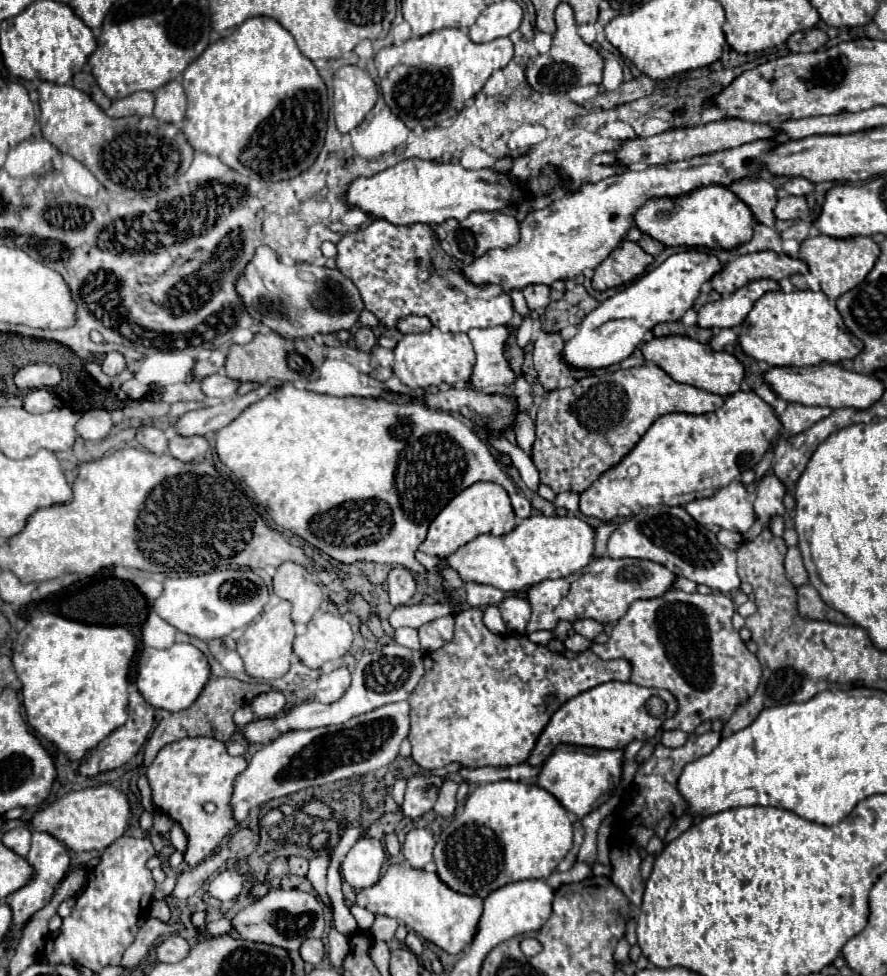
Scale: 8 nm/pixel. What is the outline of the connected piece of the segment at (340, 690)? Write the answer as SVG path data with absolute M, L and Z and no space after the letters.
M339 667L339 669L333 669L329 673L323 673L317 679L315 699L319 703L333 703L333 701L343 697L349 683L351 683L351 673L347 667Z

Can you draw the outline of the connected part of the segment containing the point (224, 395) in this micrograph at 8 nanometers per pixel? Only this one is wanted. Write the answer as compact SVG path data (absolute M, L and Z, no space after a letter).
M209 375L209 377L203 377L199 381L201 385L201 391L207 395L207 397L215 397L215 399L229 399L229 397L235 397L235 391L239 387L237 381L225 377L225 375Z

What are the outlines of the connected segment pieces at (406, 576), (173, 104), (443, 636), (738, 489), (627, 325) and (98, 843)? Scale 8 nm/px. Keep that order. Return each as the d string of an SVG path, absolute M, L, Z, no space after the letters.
M391 569L389 577L389 597L391 603L409 603L415 593L415 579L407 569Z
M171 81L155 91L155 117L167 123L179 125L185 117L187 97L179 81Z
M449 613L445 617L421 625L419 627L421 653L431 653L449 643L453 639L453 631L455 631L455 613Z
M739 481L719 489L713 497L687 503L685 511L701 525L719 525L737 533L747 533L755 523L753 503L747 499L747 491Z
M689 249L667 257L659 267L629 283L581 321L581 331L565 343L565 361L579 369L599 369L623 361L657 323L679 321L683 313L693 307L701 285L721 269L721 261L705 251Z
M99 785L99 787L89 787L81 791L73 791L63 795L59 801L47 805L41 809L33 821L31 827L37 831L53 833L59 841L63 841L69 849L73 851L105 851L113 841L125 835L125 831L133 823L133 811L129 797L115 789L113 785Z

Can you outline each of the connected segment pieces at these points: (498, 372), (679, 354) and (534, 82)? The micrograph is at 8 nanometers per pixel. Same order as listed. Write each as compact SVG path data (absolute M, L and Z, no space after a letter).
M507 327L471 329L467 333L477 353L477 363L471 375L471 383L477 391L515 385L517 375L503 357L503 331L507 331Z
M681 335L653 337L645 345L641 345L641 353L645 361L655 363L665 373L669 373L675 381L717 393L721 397L739 391L739 383L743 379L743 365L731 353L717 353L709 345L703 345L689 337L681 337Z
M561 3L557 7L555 21L557 21L557 31L553 35L553 47L549 49L549 53L535 57L535 61L527 65L525 69L527 83L539 93L565 93L573 87L587 85L587 83L599 85L603 75L603 57L597 53L597 49L587 45L577 35L577 21L569 3Z

